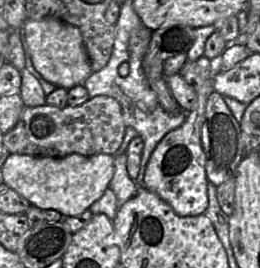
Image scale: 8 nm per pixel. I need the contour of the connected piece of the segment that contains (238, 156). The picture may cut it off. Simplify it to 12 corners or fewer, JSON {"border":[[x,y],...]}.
{"border":[[222,96],[206,104],[202,147],[215,186],[243,158],[240,123]]}

